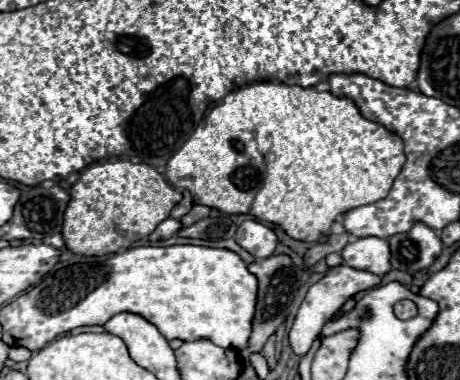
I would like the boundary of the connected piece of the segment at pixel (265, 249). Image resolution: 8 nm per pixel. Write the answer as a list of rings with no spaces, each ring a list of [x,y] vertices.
[[[247,219],[239,225],[237,233],[235,233],[235,241],[249,251],[255,259],[265,259],[271,257],[275,247],[277,247],[277,237],[273,233],[273,229],[269,229],[267,225]]]

